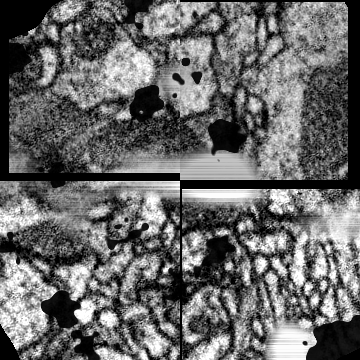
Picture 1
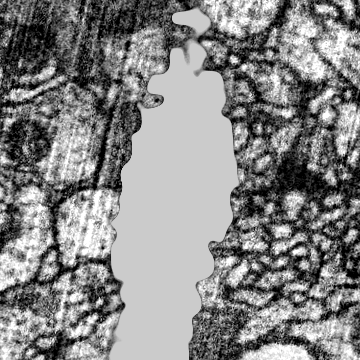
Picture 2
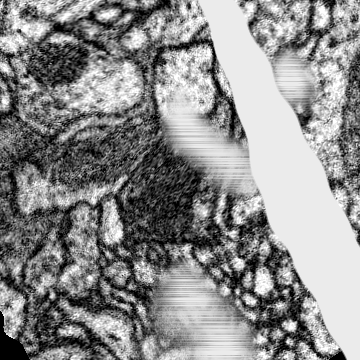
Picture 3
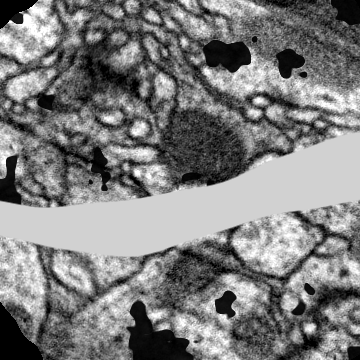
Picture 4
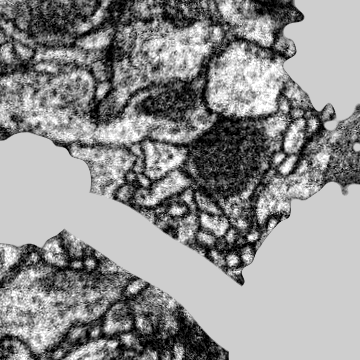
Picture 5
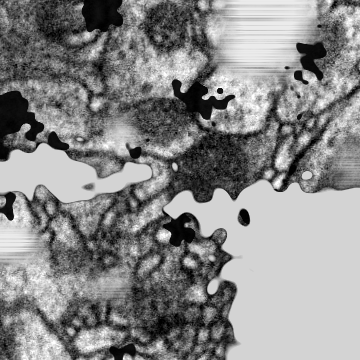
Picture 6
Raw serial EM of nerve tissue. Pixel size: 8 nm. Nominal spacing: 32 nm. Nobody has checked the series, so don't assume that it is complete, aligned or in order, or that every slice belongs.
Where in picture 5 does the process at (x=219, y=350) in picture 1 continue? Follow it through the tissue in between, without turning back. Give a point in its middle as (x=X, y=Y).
(x=80, y=358)

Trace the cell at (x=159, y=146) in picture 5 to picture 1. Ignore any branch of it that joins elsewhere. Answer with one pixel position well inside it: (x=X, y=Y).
(x=152, y=216)

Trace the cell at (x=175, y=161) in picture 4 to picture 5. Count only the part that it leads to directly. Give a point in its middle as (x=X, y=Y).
(x=226, y=166)

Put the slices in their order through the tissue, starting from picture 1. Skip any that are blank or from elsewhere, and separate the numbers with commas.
1, 3, 2, 4, 6, 5

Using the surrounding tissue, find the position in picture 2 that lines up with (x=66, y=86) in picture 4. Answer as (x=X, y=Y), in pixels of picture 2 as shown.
(x=319, y=150)

